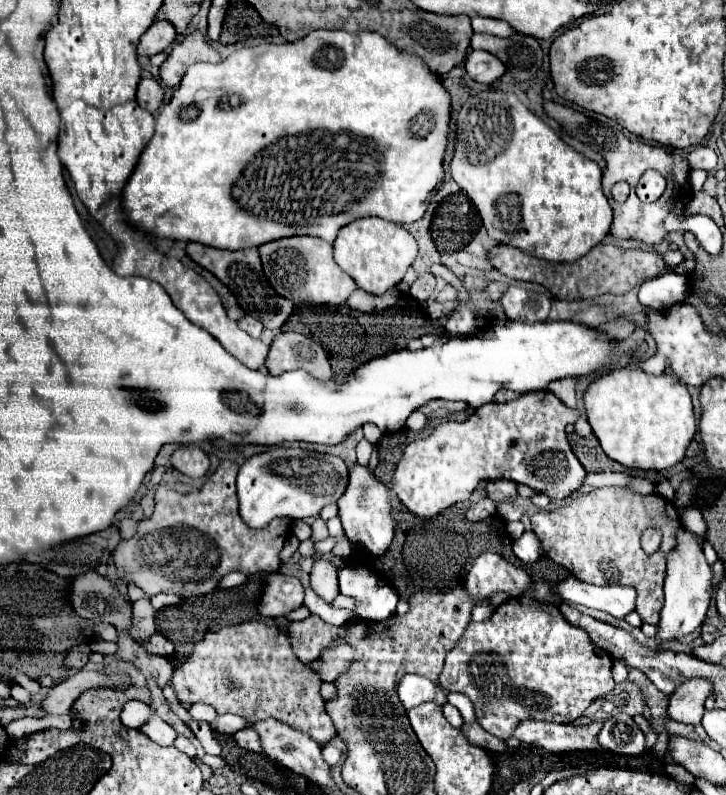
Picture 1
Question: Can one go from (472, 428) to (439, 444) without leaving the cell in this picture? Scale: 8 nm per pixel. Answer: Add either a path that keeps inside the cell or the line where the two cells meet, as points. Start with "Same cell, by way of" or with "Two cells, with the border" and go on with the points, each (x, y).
Same cell, by way of (454, 429)

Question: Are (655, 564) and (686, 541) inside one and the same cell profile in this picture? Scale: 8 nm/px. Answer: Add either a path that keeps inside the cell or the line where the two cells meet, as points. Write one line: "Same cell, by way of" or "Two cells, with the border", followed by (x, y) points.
Two cells, with the border (657, 625), (659, 624), (660, 612), (664, 605), (667, 553), (676, 547), (675, 535), (680, 526), (682, 526)

